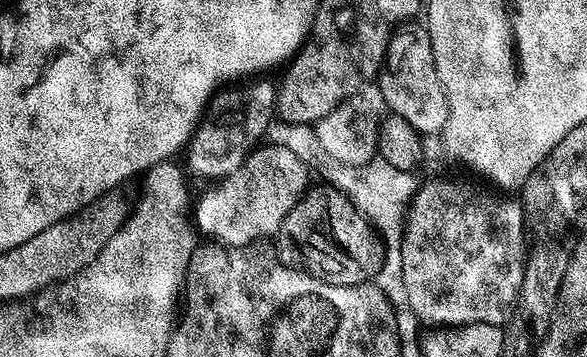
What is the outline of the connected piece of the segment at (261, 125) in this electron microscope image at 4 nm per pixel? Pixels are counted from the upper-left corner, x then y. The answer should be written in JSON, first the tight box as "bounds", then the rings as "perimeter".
{"bounds":[184,82,278,180],"perimeter":[[[250,82],[247,86],[232,85],[236,84],[227,85],[227,90],[219,89],[209,99],[208,106],[210,110],[214,109],[214,115],[210,122],[203,121],[189,138],[184,153],[186,152],[185,169],[191,175],[194,173],[202,178],[214,178],[210,180],[227,178],[229,174],[236,172],[236,168],[240,168],[240,164],[244,164],[250,151],[265,139],[262,137],[265,136],[270,121],[275,121],[278,104],[275,83]]]}

